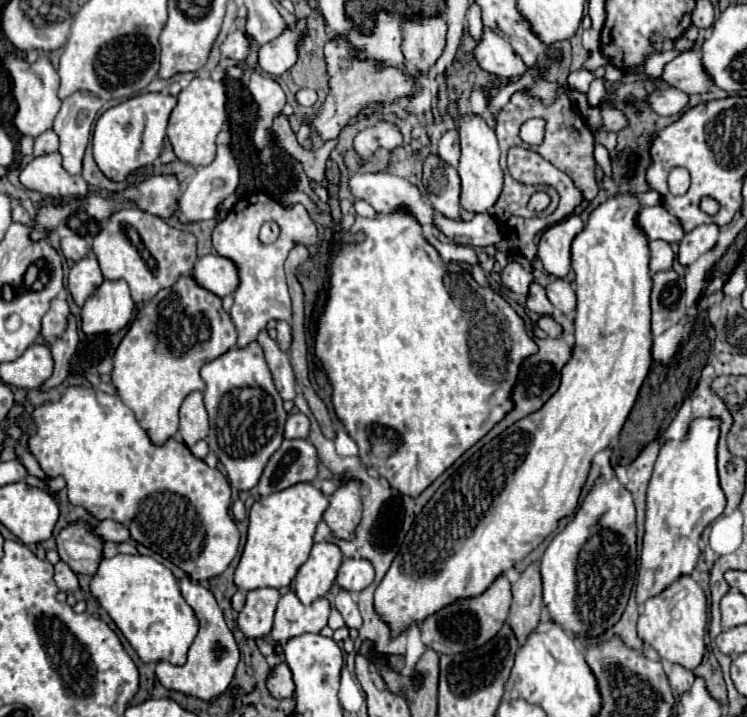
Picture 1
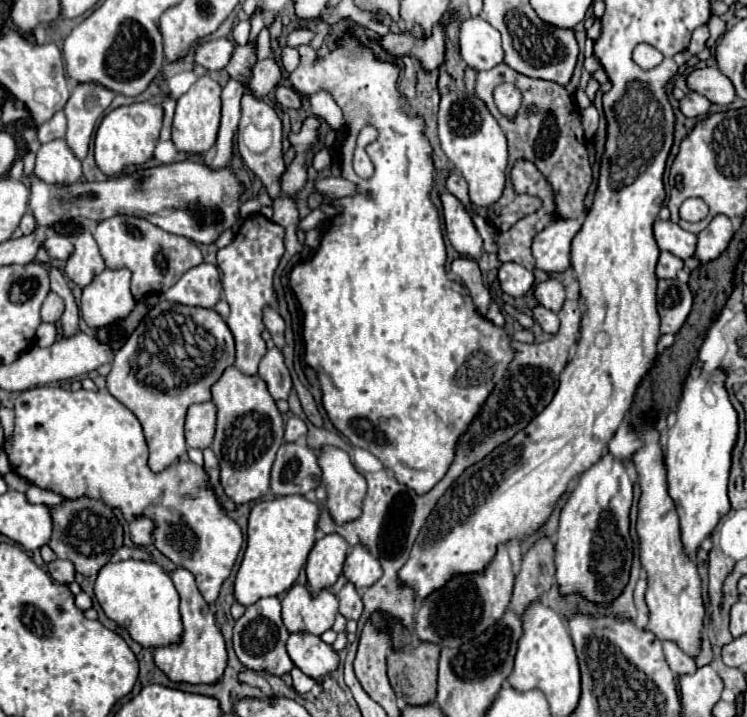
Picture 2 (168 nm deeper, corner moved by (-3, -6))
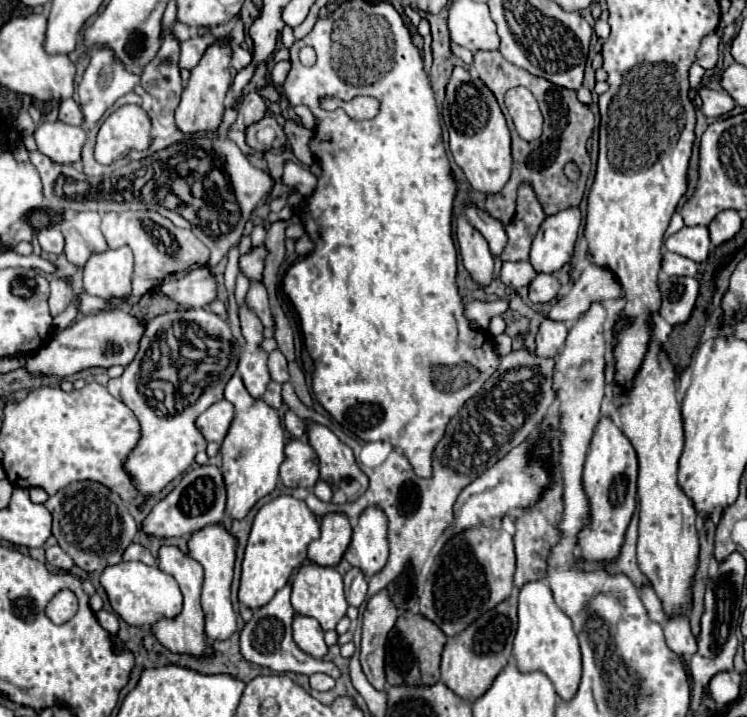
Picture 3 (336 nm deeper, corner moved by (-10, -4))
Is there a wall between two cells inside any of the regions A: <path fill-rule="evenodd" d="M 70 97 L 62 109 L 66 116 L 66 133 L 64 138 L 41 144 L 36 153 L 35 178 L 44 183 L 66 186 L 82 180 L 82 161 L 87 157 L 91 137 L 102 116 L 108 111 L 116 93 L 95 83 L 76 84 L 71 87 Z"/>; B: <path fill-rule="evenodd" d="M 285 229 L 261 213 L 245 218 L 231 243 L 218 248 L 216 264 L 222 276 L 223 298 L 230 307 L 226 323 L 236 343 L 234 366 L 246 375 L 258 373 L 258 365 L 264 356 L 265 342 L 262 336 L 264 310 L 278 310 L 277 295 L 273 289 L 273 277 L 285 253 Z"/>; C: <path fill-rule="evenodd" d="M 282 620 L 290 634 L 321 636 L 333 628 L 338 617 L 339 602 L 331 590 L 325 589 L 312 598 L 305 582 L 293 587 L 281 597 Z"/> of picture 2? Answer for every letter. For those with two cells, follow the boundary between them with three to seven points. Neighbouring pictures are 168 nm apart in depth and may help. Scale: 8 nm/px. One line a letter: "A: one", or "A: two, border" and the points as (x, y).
A: two, border (64, 137), (64, 141), (70, 151), (81, 161)
B: one
C: one

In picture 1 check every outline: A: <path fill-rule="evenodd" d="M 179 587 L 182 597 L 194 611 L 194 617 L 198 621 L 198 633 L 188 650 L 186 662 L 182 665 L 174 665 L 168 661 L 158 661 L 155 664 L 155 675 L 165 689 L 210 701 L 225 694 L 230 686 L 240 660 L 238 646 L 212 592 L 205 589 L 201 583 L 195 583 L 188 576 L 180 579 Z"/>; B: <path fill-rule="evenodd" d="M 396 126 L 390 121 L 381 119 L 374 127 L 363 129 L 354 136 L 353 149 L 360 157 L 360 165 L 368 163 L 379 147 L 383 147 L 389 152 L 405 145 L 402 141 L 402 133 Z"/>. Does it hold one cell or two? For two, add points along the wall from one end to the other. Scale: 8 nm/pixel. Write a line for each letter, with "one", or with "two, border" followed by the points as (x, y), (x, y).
A: one
B: one

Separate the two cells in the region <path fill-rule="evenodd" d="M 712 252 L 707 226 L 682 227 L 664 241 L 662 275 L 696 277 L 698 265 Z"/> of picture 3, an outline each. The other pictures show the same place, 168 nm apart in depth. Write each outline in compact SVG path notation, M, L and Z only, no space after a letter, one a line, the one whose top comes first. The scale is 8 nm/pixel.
M685 226L667 237L664 241L664 251L677 253L690 258L695 263L702 264L713 252L707 226Z
M664 251L661 272L664 276L696 277L698 264L683 255Z

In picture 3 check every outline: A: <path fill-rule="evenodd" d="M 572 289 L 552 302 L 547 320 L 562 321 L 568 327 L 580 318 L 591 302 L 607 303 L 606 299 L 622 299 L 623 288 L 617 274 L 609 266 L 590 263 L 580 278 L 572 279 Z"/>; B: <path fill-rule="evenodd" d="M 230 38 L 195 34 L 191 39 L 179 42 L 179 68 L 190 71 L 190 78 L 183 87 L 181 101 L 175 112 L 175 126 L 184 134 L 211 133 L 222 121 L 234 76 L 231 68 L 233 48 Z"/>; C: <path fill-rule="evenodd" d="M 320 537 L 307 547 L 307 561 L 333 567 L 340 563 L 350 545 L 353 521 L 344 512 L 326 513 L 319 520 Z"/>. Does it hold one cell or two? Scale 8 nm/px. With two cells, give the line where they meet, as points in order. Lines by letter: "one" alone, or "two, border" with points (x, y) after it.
A: one
B: two, border (218, 38), (217, 42), (213, 42), (201, 54), (196, 64), (188, 69)
C: one

